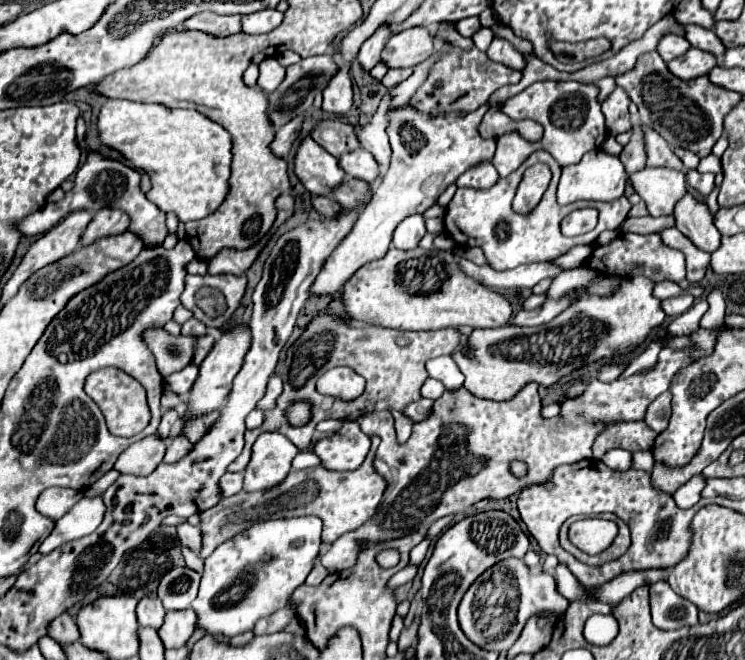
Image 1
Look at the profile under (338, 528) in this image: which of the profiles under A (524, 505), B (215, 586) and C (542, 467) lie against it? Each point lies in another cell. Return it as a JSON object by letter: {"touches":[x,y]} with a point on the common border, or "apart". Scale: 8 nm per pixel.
{"A":"apart","B":{"touches":[271,519]},"C":{"touches":[383,492]}}

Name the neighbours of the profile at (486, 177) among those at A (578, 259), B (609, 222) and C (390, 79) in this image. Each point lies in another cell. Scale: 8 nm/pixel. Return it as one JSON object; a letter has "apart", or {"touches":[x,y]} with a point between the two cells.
{"A":"apart","B":{"touches":[478,187]},"C":"apart"}

